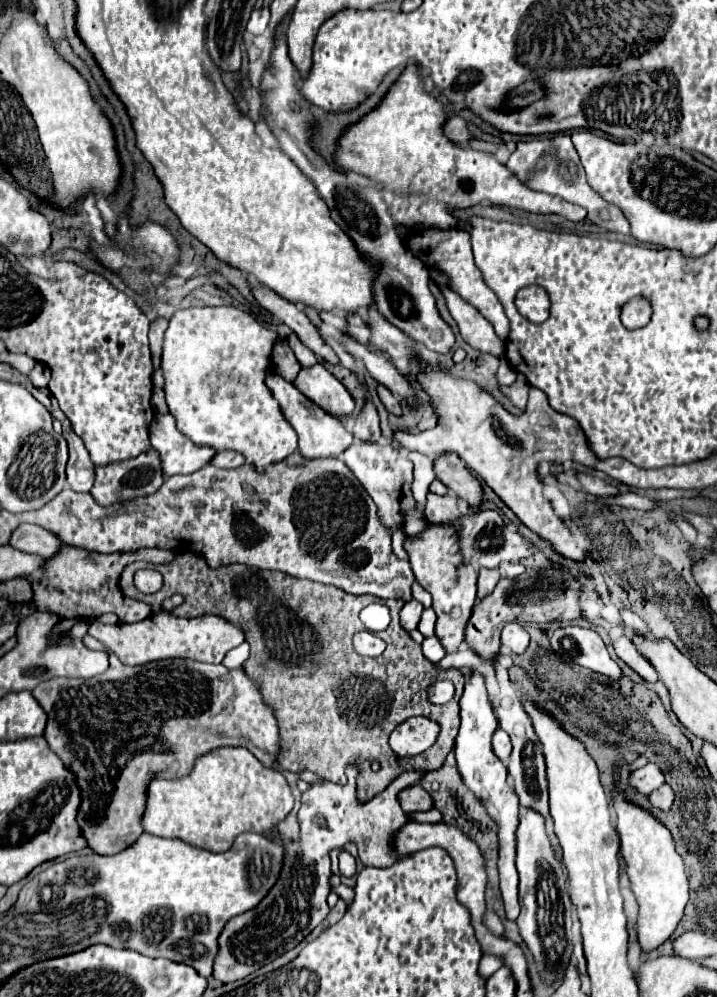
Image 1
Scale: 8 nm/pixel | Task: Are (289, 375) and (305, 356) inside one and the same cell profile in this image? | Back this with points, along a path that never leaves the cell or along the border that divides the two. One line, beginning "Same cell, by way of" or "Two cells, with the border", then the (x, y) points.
Two cells, with the border (287, 339), (289, 346), (292, 348), (292, 351), (296, 356), (296, 359), (298, 359), (298, 361), (301, 363), (301, 368)

